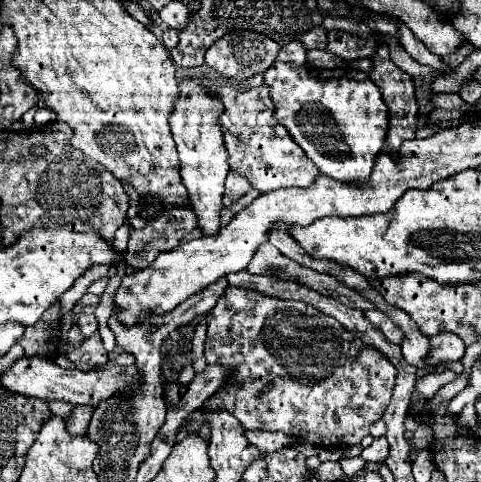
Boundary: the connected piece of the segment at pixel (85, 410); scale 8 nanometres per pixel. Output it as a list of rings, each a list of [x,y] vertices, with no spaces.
[[[75,407],[73,413],[67,417],[69,433],[73,433],[73,435],[87,433],[87,427],[89,427],[89,421],[91,421],[91,413],[93,413],[91,407]]]

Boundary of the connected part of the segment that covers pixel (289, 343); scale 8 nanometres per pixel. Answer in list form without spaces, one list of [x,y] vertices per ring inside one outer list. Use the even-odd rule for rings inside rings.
[[[229,287],[221,301],[207,313],[207,339],[205,339],[207,363],[225,363],[233,367],[237,375],[229,377],[225,395],[221,391],[205,401],[205,411],[227,411],[243,429],[261,431],[285,431],[295,439],[309,439],[309,443],[321,449],[345,449],[361,443],[369,435],[369,427],[385,413],[395,387],[395,367],[377,349],[365,345],[357,335],[347,331],[333,317],[317,311],[303,301],[267,299],[259,293]],[[271,381],[269,393],[257,397],[257,391]]]

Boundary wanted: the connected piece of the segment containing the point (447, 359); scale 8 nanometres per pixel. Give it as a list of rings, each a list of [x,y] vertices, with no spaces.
[[[453,333],[435,335],[429,339],[429,343],[431,343],[431,351],[425,359],[429,365],[453,363],[465,355],[465,343],[461,343],[461,339],[457,339],[457,335]]]

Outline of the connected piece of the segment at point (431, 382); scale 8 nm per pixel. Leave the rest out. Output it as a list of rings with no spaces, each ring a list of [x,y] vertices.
[[[447,369],[441,375],[427,375],[427,377],[417,381],[417,391],[421,393],[423,399],[431,399],[443,385],[447,385],[447,383],[451,383],[455,379],[457,379],[457,373],[451,371],[451,369]]]

